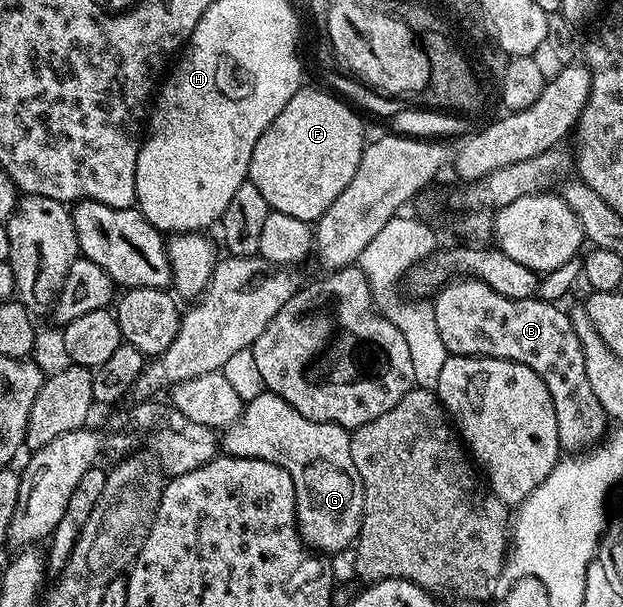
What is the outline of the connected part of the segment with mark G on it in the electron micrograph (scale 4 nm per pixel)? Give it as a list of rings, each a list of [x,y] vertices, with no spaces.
[[[286,402],[286,413],[294,417],[294,425],[274,425],[274,433],[266,433],[266,429],[262,429],[262,453],[258,453],[255,458],[276,463],[288,471],[294,484],[298,536],[301,537],[303,545],[322,555],[338,553],[346,548],[349,550],[358,540],[362,513],[366,510],[364,483],[360,479],[360,471],[356,471],[356,463],[352,463],[351,432],[343,429],[340,434],[332,433],[328,423],[320,423],[300,415],[300,411],[292,407],[292,403]]]

